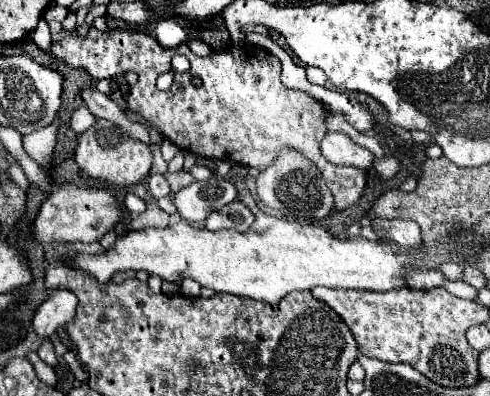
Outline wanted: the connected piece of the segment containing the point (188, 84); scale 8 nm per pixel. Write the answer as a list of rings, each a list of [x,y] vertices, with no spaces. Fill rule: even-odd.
[[[90,27],[86,37],[70,31],[66,33],[66,39],[72,39],[80,49],[78,59],[64,59],[72,69],[78,69],[78,63],[82,63],[82,67],[92,69],[92,73],[94,69],[134,71],[138,75],[138,85],[130,91],[128,103],[142,109],[130,111],[142,115],[180,149],[262,171],[282,147],[292,147],[300,149],[300,153],[322,171],[326,183],[332,187],[338,211],[354,205],[364,195],[366,171],[334,165],[320,153],[318,145],[328,133],[324,121],[328,109],[308,93],[286,89],[280,81],[280,59],[272,53],[254,45],[228,45],[210,51],[206,57],[198,57],[188,45],[164,49],[152,35],[130,29],[98,31],[96,27]],[[174,55],[188,57],[190,69],[186,73],[174,71],[174,85],[170,91],[162,93],[156,89],[156,79],[162,73],[170,73],[170,59]]]

